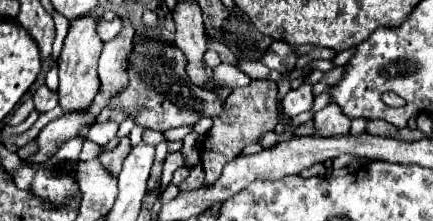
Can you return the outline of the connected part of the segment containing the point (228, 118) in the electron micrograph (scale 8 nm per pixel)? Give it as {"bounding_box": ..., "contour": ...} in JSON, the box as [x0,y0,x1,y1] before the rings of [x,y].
{"bounding_box":[201,80,277,186],"contour":[[[253,80],[245,88],[237,88],[225,100],[225,110],[213,118],[211,130],[201,142],[201,164],[205,170],[203,186],[213,186],[221,176],[223,166],[237,158],[247,144],[259,142],[265,132],[271,132],[277,124],[277,84],[267,80]]]}

